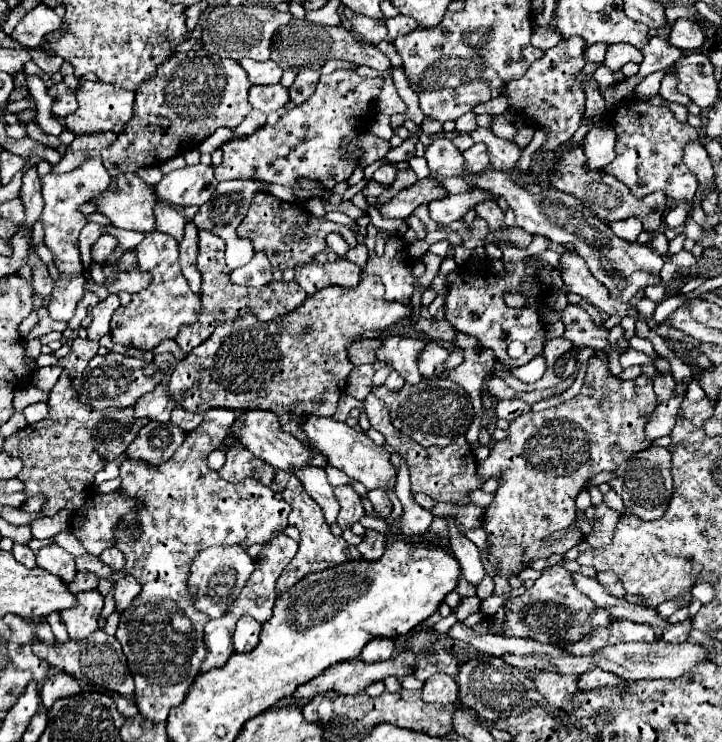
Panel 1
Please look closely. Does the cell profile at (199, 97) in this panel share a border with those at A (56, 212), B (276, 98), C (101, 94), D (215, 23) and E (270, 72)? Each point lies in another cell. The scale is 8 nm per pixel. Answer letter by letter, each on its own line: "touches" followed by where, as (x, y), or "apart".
A: touches (82, 162)
B: touches (248, 96)
C: touches (131, 115)
D: touches (219, 55)
E: touches (246, 72)

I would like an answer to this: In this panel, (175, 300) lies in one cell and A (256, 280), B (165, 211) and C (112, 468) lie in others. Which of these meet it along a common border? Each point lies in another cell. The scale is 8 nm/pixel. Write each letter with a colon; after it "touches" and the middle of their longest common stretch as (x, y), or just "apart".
A: apart
B: touches (167, 234)
C: apart

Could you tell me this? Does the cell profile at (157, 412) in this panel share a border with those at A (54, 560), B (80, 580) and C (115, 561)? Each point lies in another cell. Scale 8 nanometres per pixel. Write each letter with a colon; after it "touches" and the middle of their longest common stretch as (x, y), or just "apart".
A: apart
B: apart
C: apart

